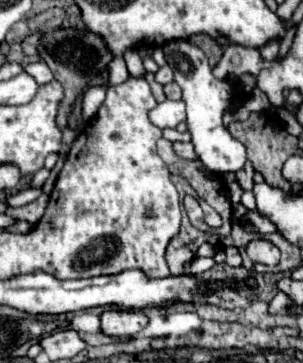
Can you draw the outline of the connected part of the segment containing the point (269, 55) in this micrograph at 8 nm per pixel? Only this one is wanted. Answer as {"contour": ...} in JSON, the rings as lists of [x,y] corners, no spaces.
{"contour":[[[270,40],[268,44],[264,44],[260,48],[260,56],[266,58],[266,60],[272,60],[278,56],[278,50],[280,50],[280,40]]]}

